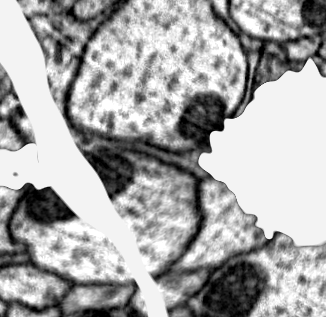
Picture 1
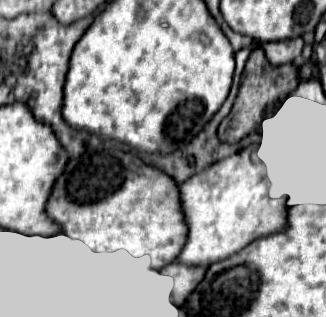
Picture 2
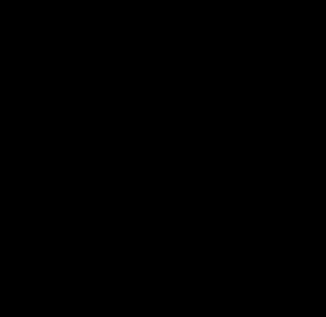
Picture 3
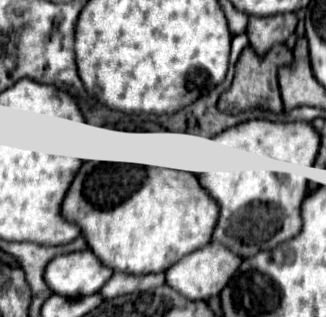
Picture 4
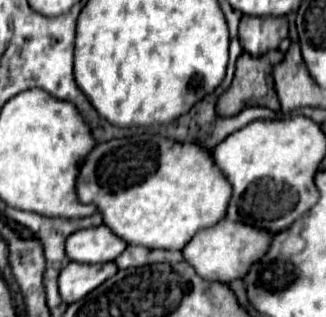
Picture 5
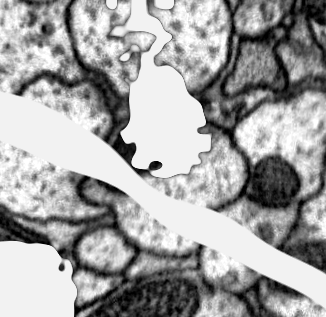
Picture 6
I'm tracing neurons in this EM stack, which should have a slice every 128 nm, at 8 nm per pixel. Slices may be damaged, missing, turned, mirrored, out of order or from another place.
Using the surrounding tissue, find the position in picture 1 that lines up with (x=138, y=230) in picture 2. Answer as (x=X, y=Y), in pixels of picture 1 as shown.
(x=154, y=222)

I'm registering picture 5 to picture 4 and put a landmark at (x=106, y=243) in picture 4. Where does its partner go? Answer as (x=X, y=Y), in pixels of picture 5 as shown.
(x=110, y=226)

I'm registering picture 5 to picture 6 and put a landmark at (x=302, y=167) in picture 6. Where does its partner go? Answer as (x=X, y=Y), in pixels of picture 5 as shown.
(x=306, y=175)

